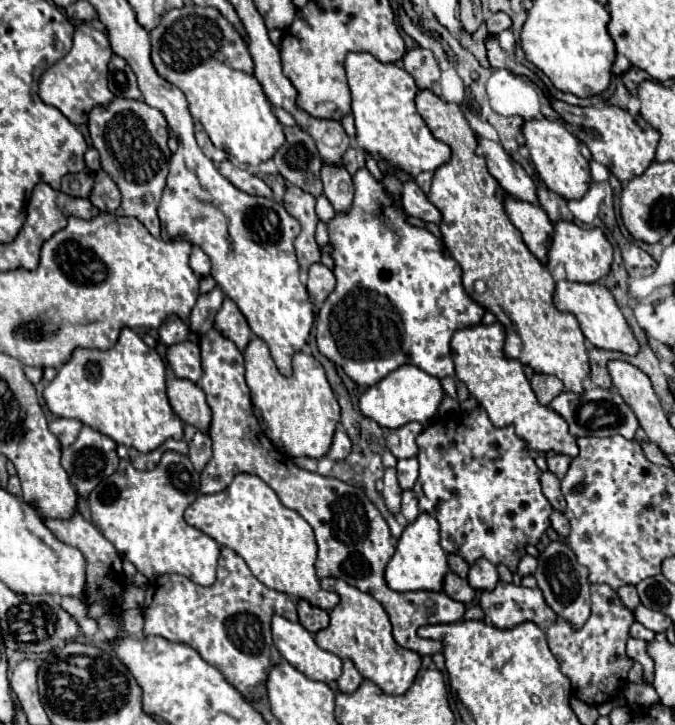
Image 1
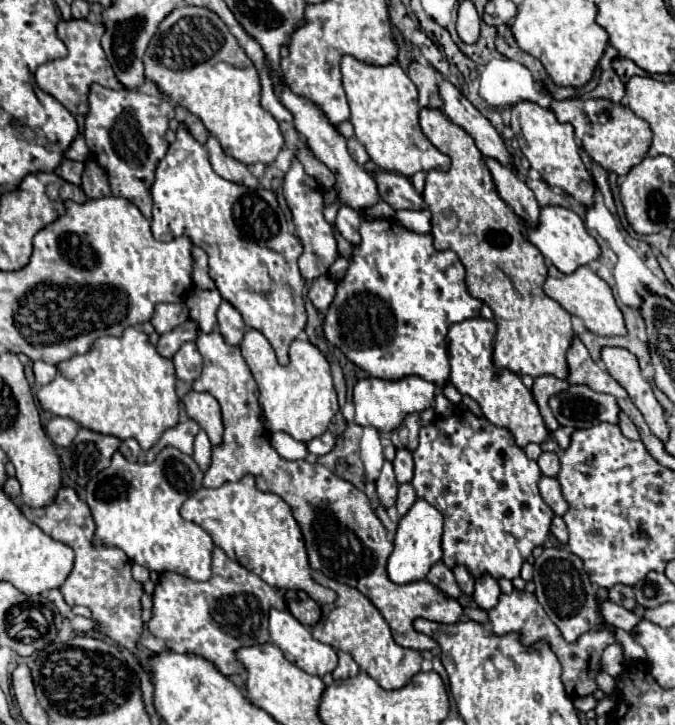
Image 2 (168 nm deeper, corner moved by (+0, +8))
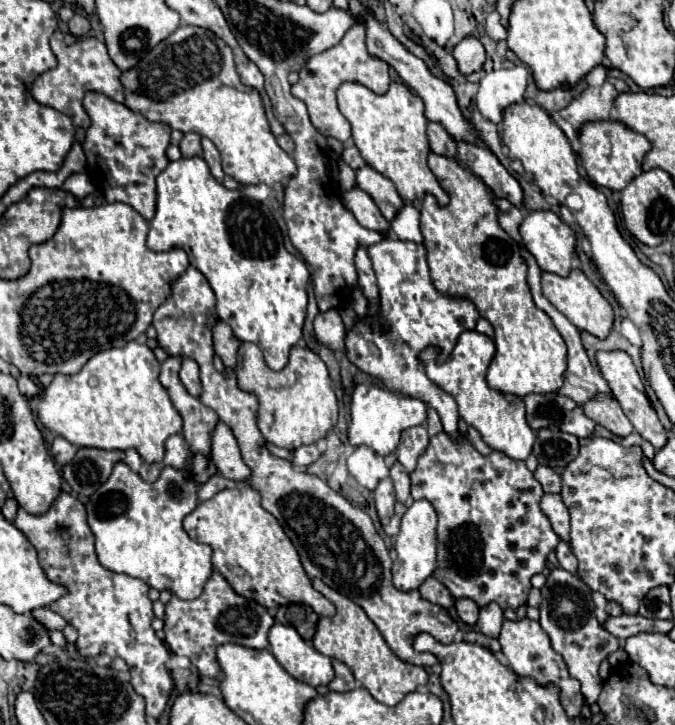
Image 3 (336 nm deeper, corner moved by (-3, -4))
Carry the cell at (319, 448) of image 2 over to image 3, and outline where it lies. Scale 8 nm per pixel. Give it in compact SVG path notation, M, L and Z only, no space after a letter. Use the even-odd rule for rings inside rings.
M316 444L300 446L292 454L294 454L292 464L296 464L296 466L310 466L310 464L314 464L322 456L322 452L320 452L320 448Z

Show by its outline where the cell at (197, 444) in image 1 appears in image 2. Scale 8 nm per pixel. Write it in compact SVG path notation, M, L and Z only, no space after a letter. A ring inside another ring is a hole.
M199 430L199 434L195 436L195 446L193 446L193 460L199 464L199 468L205 472L209 468L209 460L211 460L211 442L205 434L205 430Z

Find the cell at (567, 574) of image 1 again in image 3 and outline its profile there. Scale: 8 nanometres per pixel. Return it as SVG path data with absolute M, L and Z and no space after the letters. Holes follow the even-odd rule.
M556 568L548 574L546 584L542 586L540 624L552 640L552 648L556 648L556 652L564 658L564 662L570 670L570 676L580 680L586 704L596 702L598 694L602 690L602 678L598 676L598 666L612 652L616 652L620 648L620 644L618 644L616 636L612 636L608 630L604 630L598 624L598 620L594 616L592 590L582 582L580 576L564 570L564 568Z

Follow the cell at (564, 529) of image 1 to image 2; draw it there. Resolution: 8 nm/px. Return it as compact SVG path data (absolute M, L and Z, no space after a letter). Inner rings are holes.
M555 516L555 518L553 518L551 534L553 534L561 544L567 544L567 526L565 526L565 522L563 522L561 516Z

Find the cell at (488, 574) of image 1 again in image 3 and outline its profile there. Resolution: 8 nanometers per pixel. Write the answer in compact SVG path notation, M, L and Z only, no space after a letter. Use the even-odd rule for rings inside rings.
M490 602L486 608L480 610L480 618L478 618L476 626L478 626L478 630L480 630L482 634L492 636L492 638L498 638L502 620L504 620L502 608L500 608L496 602Z

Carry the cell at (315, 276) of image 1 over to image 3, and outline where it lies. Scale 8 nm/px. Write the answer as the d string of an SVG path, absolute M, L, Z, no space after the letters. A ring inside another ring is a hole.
M330 308L326 312L320 312L314 318L314 332L316 332L316 338L330 350L344 350L346 328L342 324L338 310Z

